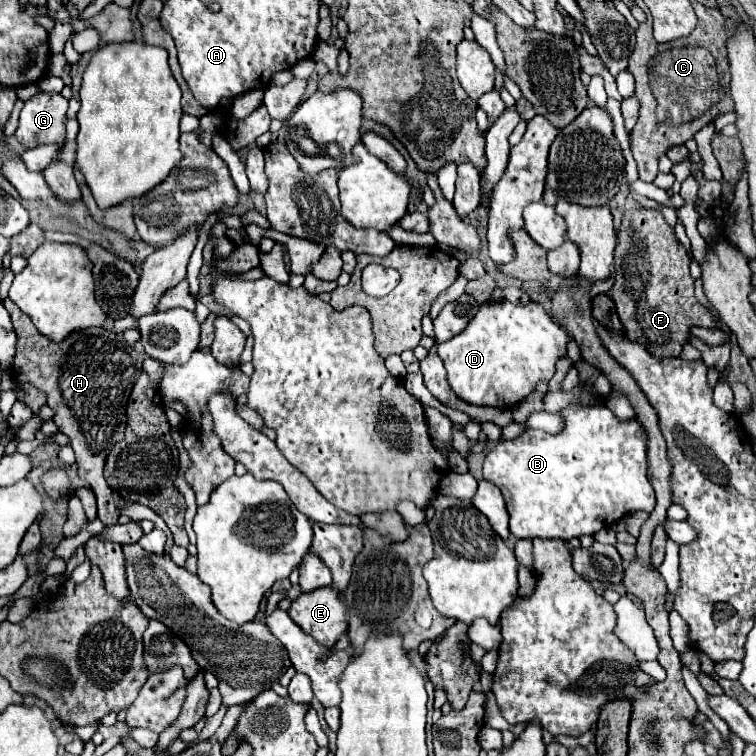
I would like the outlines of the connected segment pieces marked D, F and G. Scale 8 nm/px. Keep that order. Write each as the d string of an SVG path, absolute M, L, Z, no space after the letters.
M502 299L480 305L468 327L450 341L438 343L436 353L444 361L450 387L462 401L510 409L524 401L540 381L554 377L556 363L566 357L570 339L568 331L538 301L514 305Z
M632 209L622 215L614 255L614 285L608 295L616 303L626 337L644 345L656 359L678 357L694 325L730 331L694 297L694 279L688 267L688 251L682 247L674 235L674 227L666 223L660 209Z
M38 93L24 103L20 113L20 123L16 129L16 139L24 147L58 145L58 153L66 143L66 109L68 99L60 93Z

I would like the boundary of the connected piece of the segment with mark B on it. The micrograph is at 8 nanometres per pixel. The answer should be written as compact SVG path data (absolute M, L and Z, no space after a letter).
M570 405L562 411L566 427L558 435L530 429L518 439L500 441L484 459L484 479L500 487L510 515L510 533L518 539L558 537L572 539L594 535L598 529L610 527L632 511L654 509L654 489L646 477L646 435L636 419L620 423L608 407L602 405Z

